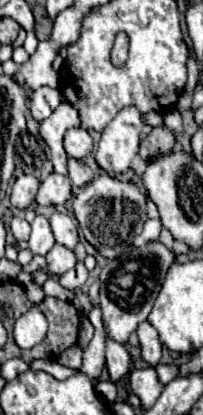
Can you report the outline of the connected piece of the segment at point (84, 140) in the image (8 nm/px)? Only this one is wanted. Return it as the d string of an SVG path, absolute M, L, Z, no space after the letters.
M77 127L77 129L69 129L65 133L65 151L69 157L75 157L75 159L85 159L91 155L93 151L93 139L91 135Z

